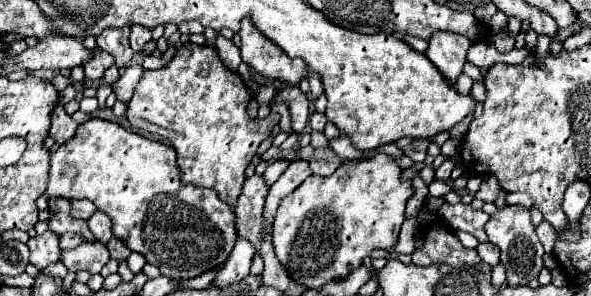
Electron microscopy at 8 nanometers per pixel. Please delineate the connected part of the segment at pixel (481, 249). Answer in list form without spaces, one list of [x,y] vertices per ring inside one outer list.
[[[490,242],[480,244],[476,251],[482,260],[491,267],[495,267],[500,262],[500,250],[498,247],[492,246]]]

